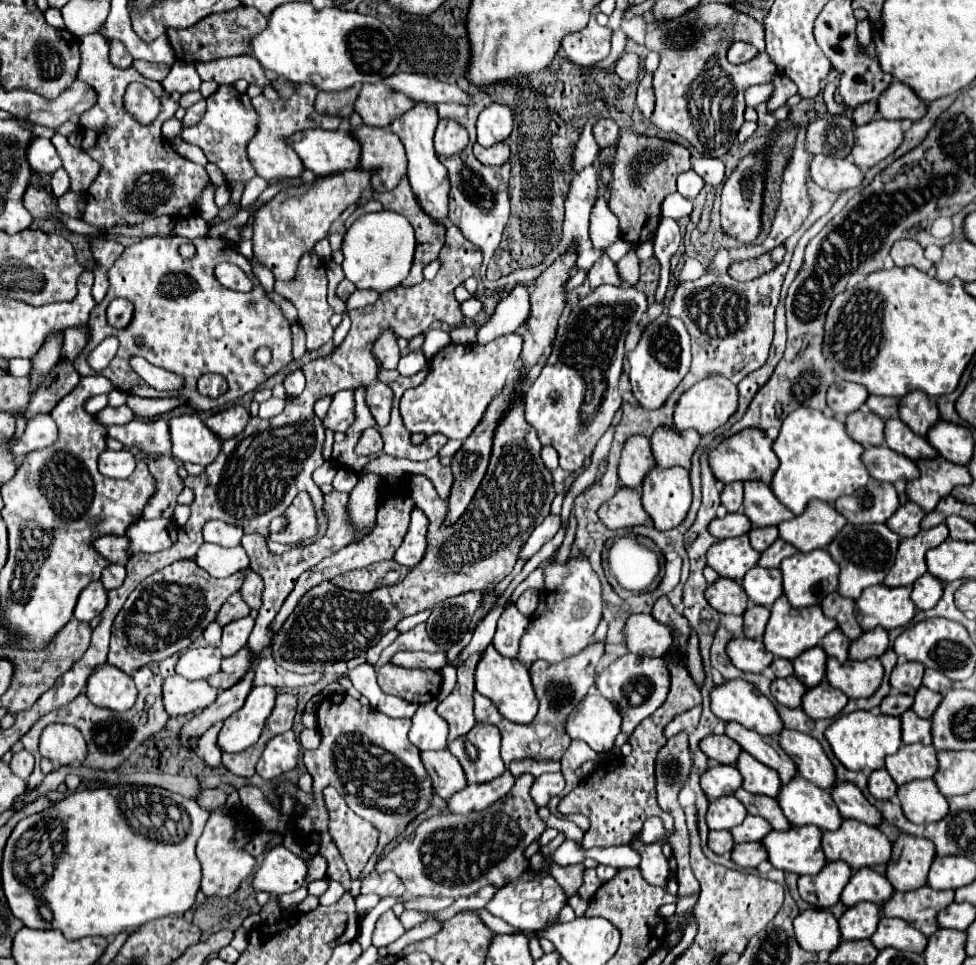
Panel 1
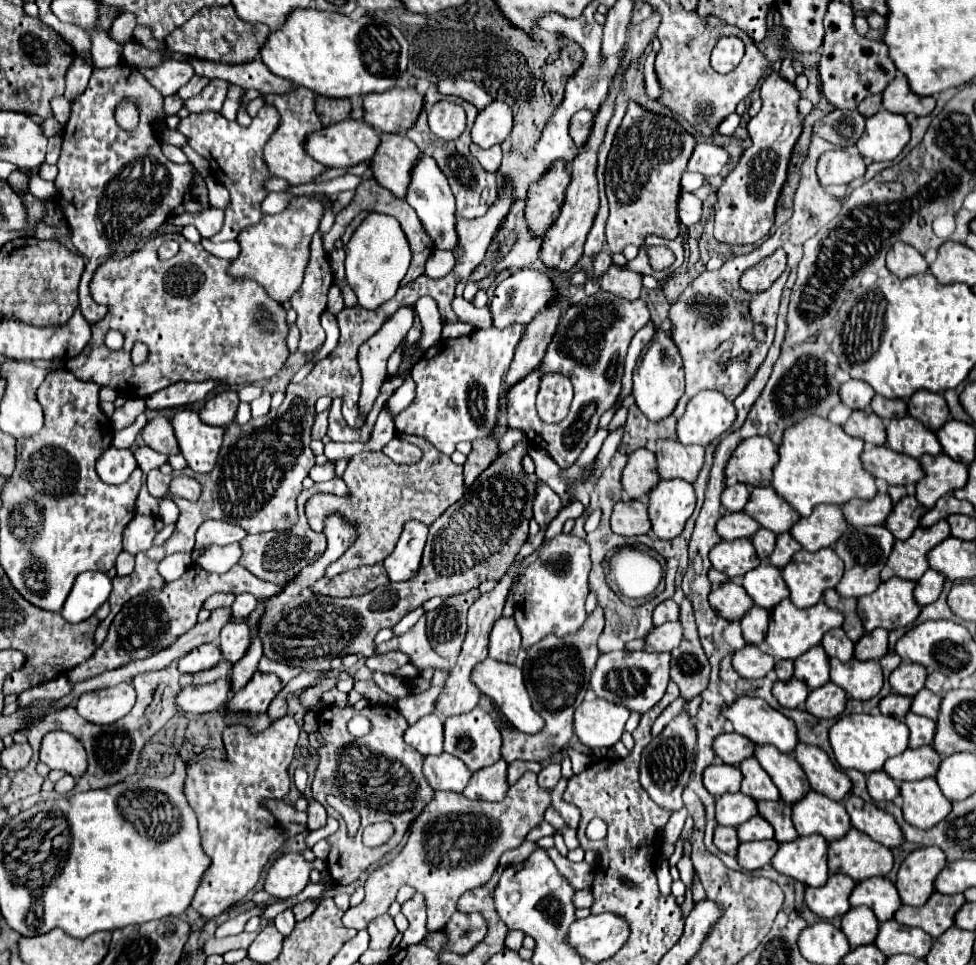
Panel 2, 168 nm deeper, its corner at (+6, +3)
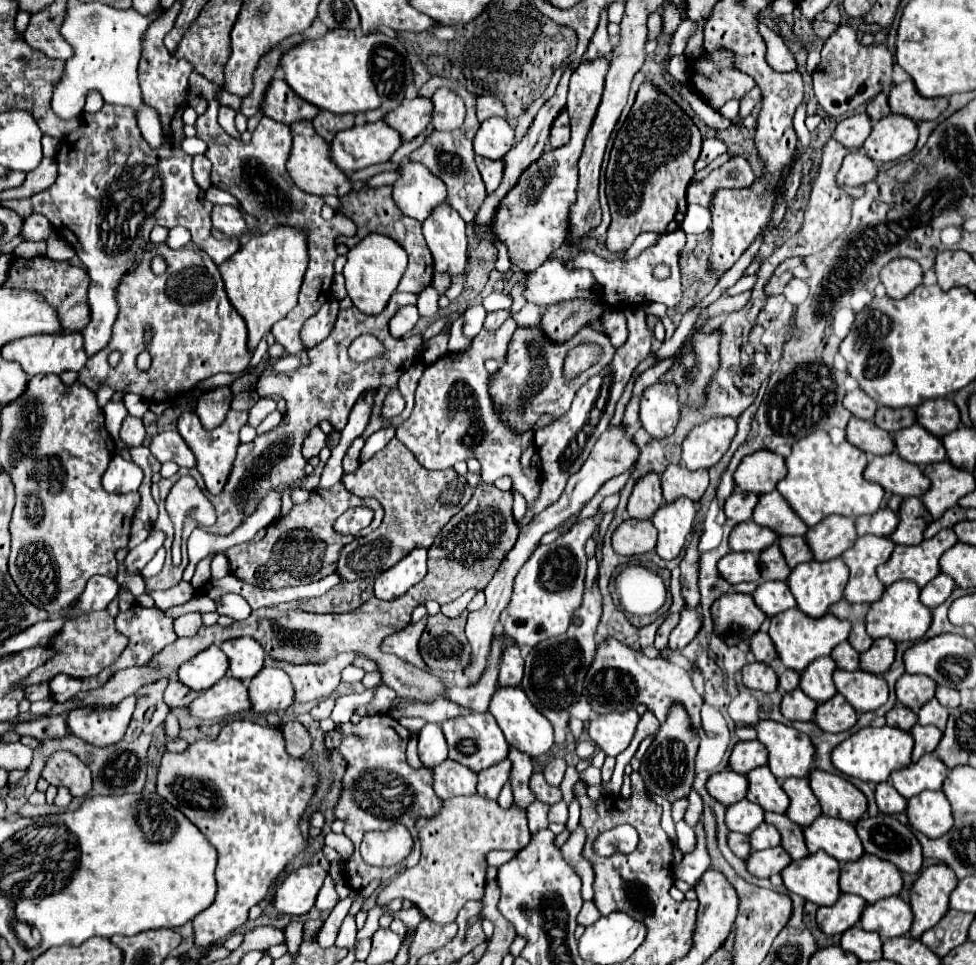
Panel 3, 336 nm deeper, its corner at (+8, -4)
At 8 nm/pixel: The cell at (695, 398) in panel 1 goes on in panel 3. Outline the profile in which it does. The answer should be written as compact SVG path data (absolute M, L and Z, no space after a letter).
M713 417L705 423L699 423L693 427L693 431L689 431L685 443L681 445L683 463L691 471L713 467L729 449L735 433L737 421L733 417Z

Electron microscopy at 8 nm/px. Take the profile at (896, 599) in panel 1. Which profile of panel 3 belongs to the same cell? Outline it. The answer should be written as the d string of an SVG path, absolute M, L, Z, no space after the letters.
M897 581L885 589L879 601L871 603L869 613L865 617L867 631L873 639L889 637L893 641L917 641L925 635L931 623L931 613L925 605L919 601L919 587L911 581Z

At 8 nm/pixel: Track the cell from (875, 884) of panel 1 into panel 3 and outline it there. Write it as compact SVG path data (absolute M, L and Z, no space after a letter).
M899 897L881 899L881 903L867 905L859 921L859 925L865 931L879 933L883 941L905 935L911 929L911 923L913 923L911 907Z

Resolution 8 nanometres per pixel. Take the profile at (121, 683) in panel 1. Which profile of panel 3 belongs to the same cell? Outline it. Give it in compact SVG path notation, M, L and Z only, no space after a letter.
M135 695L117 707L77 707L67 715L67 727L83 741L105 747L121 741L135 709Z

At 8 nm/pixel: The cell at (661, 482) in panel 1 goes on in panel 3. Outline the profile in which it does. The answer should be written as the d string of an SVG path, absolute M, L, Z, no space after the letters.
M675 499L655 511L651 521L659 531L655 551L661 559L675 559L679 555L685 537L691 533L695 513L697 509L691 499Z

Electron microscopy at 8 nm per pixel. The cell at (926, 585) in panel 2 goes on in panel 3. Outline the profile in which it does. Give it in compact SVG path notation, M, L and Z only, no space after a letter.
M937 575L935 579L931 579L923 589L921 589L921 603L929 609L935 609L939 607L953 591L955 583L949 575Z

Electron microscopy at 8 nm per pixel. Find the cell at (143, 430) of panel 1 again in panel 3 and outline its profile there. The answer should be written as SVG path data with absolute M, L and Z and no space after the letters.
M177 431L157 433L149 443L151 453L161 461L175 461L179 467L195 467L195 457Z

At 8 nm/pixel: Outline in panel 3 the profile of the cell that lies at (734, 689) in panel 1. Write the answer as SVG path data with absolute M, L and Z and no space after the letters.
M771 719L757 721L753 729L757 731L757 739L767 747L767 765L779 781L809 775L815 755L809 735Z

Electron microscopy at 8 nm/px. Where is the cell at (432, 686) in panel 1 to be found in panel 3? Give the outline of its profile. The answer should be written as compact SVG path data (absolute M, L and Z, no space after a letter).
M381 685L381 687L377 689L375 697L371 699L371 703L363 705L357 713L359 713L361 717L365 717L365 715L375 715L375 713L387 713L387 707L389 707L389 703L391 703L393 697L395 697L395 691L389 689L387 685Z

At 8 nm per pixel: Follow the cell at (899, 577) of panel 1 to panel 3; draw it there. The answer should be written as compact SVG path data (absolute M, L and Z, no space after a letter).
M941 529L933 539L923 539L919 545L895 545L889 561L877 567L877 577L885 587L901 579L925 587L939 573L939 557L955 543L957 535L951 529Z

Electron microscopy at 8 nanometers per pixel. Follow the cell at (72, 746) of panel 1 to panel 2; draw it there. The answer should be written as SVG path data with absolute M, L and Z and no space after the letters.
M49 732L43 738L39 758L51 770L63 770L73 778L83 776L87 770L87 756L83 744L79 744L79 740L75 740L75 736L67 732Z

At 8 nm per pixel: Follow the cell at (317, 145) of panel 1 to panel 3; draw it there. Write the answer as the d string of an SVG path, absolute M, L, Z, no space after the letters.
M377 121L339 131L331 143L329 153L341 171L353 173L369 165L385 163L399 145L399 133L385 121Z

